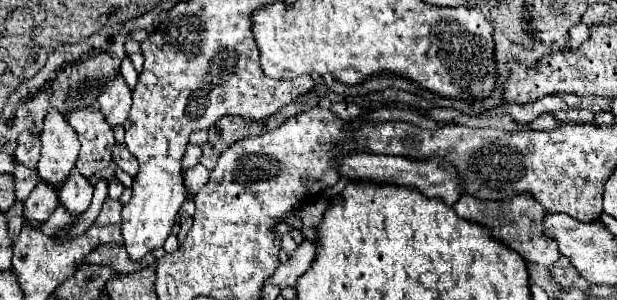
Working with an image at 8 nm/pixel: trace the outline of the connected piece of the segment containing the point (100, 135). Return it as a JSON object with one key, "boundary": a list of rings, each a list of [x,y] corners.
{"boundary":[[[94,107],[78,109],[68,115],[68,123],[74,127],[80,141],[80,157],[76,161],[76,169],[88,179],[96,171],[102,171],[110,165],[114,133],[106,127],[106,119]]]}

